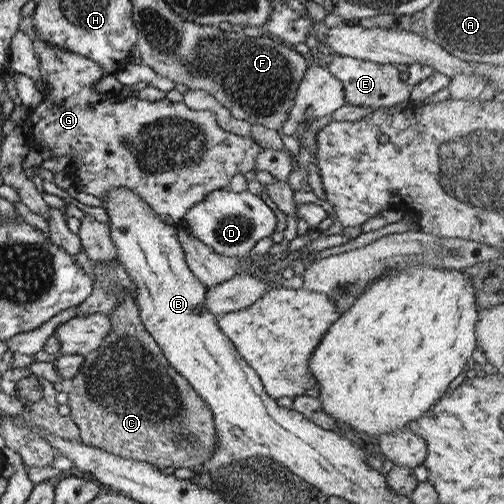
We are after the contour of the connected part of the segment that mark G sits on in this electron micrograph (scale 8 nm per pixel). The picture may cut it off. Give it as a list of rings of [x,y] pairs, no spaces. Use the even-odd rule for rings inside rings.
[[[34,35],[31,40],[46,86],[42,89],[42,101],[31,109],[27,118],[27,136],[36,149],[53,150],[53,158],[70,156],[72,161],[64,176],[70,176],[78,191],[102,201],[112,190],[125,189],[135,193],[156,216],[160,216],[159,220],[175,226],[182,223],[188,210],[202,202],[208,194],[228,187],[234,175],[252,170],[258,172],[253,167],[262,147],[251,136],[238,136],[220,128],[212,110],[192,110],[183,100],[172,102],[162,98],[152,102],[102,93],[96,86],[104,76],[108,76],[108,71],[100,65],[64,47],[50,45]]]

